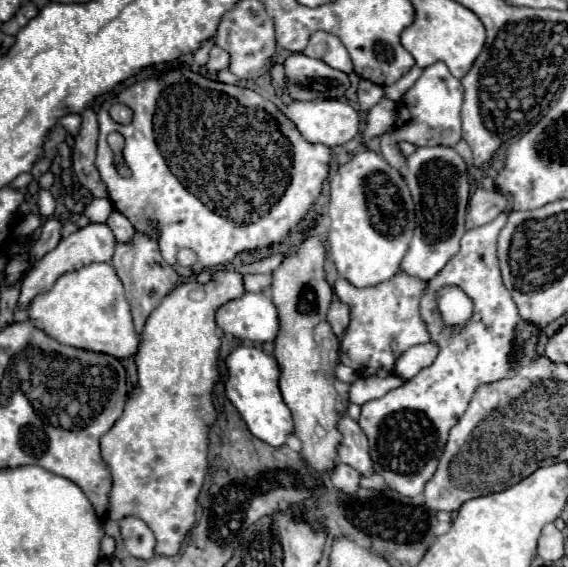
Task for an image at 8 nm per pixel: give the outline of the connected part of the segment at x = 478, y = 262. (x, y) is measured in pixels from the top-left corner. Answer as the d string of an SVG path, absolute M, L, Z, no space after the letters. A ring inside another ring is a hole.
M507 212L489 224L467 230L461 250L427 286L421 300L421 318L431 332L431 342L441 348L435 362L401 388L361 406L359 426L369 440L375 472L385 478L391 490L399 490L399 494L417 496L423 492L437 470L447 434L463 416L475 388L509 378L521 366L523 352L515 352L515 334L521 318L509 290L503 286L497 260L497 236L505 222ZM443 286L457 286L473 300L473 316L463 328L447 328L441 320L437 292Z

